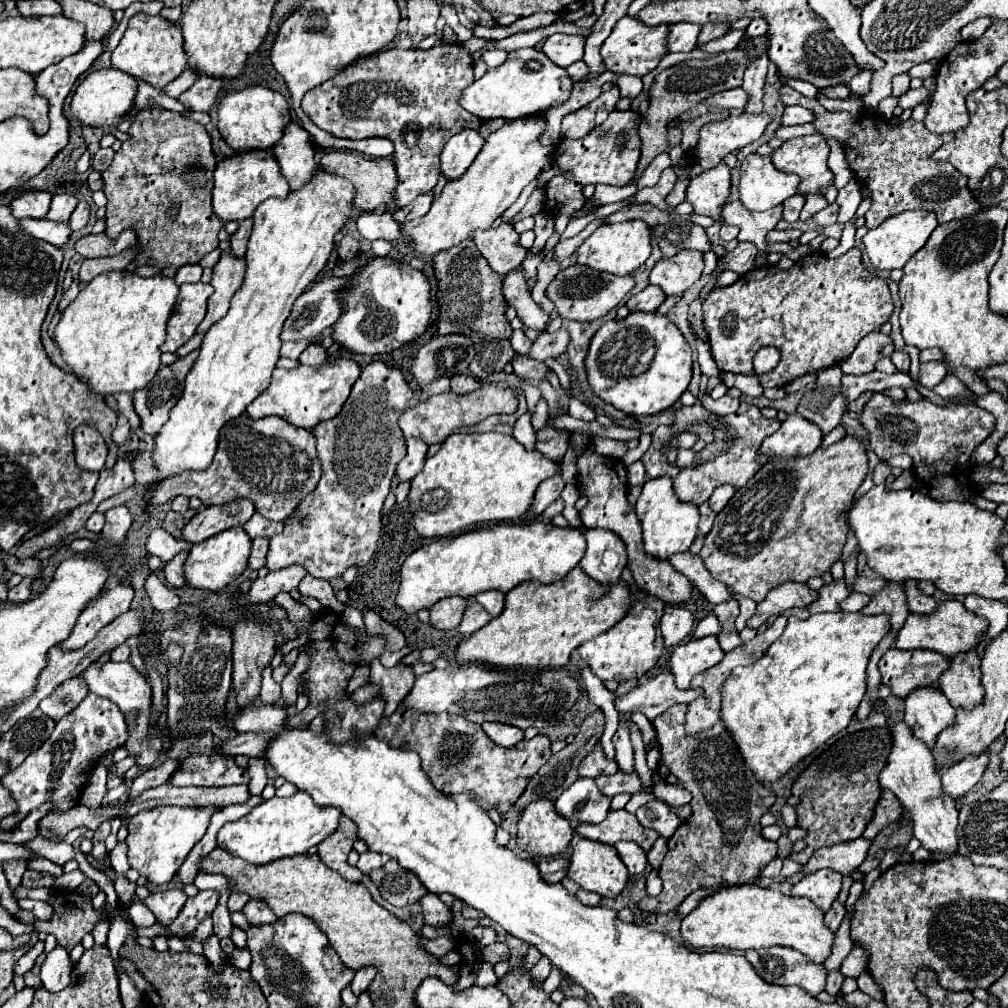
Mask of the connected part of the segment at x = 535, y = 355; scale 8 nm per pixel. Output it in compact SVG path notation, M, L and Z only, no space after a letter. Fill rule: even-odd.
M558 330L556 334L540 334L540 338L532 344L530 352L526 354L526 358L532 358L532 360L546 360L546 358L558 358L566 346L568 346L568 332L566 330Z

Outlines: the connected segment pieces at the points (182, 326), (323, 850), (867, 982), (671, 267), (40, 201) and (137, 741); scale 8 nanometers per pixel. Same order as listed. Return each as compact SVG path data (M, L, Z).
M204 282L182 284L176 308L168 320L166 342L160 346L162 352L176 352L184 342L188 342L198 324L206 316L206 300L212 294L212 286Z
M342 816L338 830L318 846L318 856L322 858L322 862L332 870L340 872L350 882L362 882L364 878L364 874L358 868L348 864L348 854L356 840L358 828L354 826L354 822L350 822L350 818Z
M864 972L862 976L858 976L858 988L862 992L866 992L868 996L872 996L874 1000L882 1000L882 990L878 988L878 984L872 980L872 976L868 972Z
M680 250L672 258L662 258L650 272L650 284L662 288L666 296L680 296L686 292L702 274L702 254L694 250Z
M30 190L12 198L10 208L14 218L44 218L50 208L52 194L46 190Z
M92 662L82 674L84 682L88 684L90 692L104 696L112 702L118 704L118 708L126 714L126 722L128 722L128 730L130 730L130 738L126 740L126 748L130 754L138 754L138 766L140 768L150 768L156 758L160 756L160 748L162 748L162 738L160 732L156 728L150 728L150 682L136 672L136 668L130 662Z

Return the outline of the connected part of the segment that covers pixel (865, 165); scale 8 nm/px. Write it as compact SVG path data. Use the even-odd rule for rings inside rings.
M782 84L782 88L780 88L780 102L784 106L798 104L798 106L804 106L804 108L812 110L814 112L814 122L812 124L814 124L816 132L822 134L824 138L834 138L844 148L846 162L850 164L850 170L854 172L858 182L862 182L862 186L870 190L872 200L874 200L872 208L864 216L866 218L866 226L870 230L878 228L886 218L890 218L894 214L900 214L900 212L906 212L906 210L928 210L928 212L934 212L938 216L940 224L972 216L972 214L976 214L980 210L980 206L970 196L970 190L966 188L966 178L952 164L932 162L930 160L930 154L936 148L940 148L942 144L952 142L954 134L940 134L940 136L932 134L930 130L926 130L924 122L914 122L914 120L906 120L902 124L890 124L878 112L870 112L870 110L862 110L858 118L852 118L850 112L828 112L818 102L818 98L806 98L806 96L802 96L800 92L792 90L786 84Z

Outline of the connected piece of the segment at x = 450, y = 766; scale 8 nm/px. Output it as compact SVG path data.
M414 710L394 712L390 718L382 718L382 722L380 722L380 726L376 728L374 734L376 734L376 738L382 738L392 748L418 752L418 756L422 760L422 770L428 774L432 786L436 790L440 790L442 794L466 794L480 808L484 808L484 810L494 808L500 814L506 814L514 806L514 802L524 792L528 780L552 756L552 752L550 752L550 738L546 734L538 734L532 740L524 738L522 742L518 742L518 746L504 748L504 746L498 746L498 744L490 742L490 738L486 738L486 734L482 734L480 724L468 722L462 716L446 714L446 712L442 712L442 714L422 714L422 712L414 712Z

